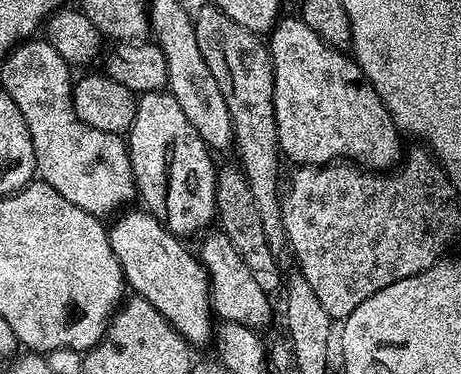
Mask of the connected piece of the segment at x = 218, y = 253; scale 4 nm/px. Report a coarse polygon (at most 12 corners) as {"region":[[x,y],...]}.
{"region":[[225,233],[201,239],[221,321],[265,331],[273,305]]}

